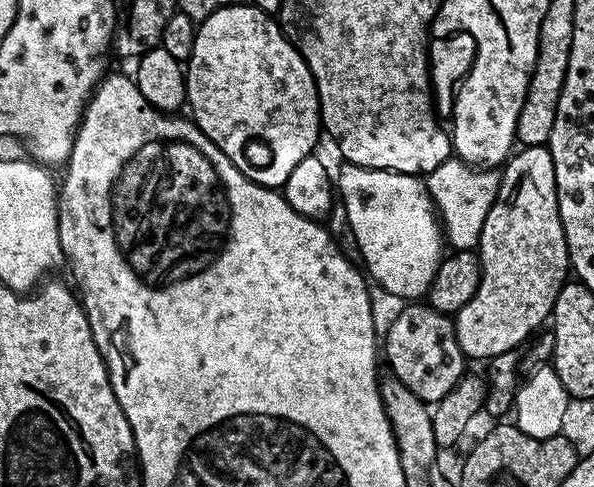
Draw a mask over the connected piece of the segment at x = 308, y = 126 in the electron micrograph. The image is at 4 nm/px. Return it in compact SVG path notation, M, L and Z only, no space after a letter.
M234 2L199 21L194 50L186 61L186 108L202 134L206 134L250 182L267 188L283 189L294 166L317 151L316 143L322 137L318 90L302 54L288 41L279 23L252 2Z

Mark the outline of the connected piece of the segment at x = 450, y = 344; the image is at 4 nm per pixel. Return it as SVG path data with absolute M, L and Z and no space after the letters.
M412 302L397 314L392 320L392 325L388 328L388 333L382 336L382 356L388 359L391 375L397 376L406 386L406 390L413 392L419 400L424 401L429 406L434 406L456 383L460 381L461 376L465 375L466 357L462 349L458 346L456 337L455 323L445 313L439 312L437 308L429 306L424 302Z

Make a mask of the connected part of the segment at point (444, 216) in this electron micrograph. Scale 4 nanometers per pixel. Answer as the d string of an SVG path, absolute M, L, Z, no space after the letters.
M455 156L427 173L425 184L431 194L433 205L438 211L445 241L455 251L471 251L480 243L482 224L490 206L496 200L500 185L500 172L495 169L472 169Z

